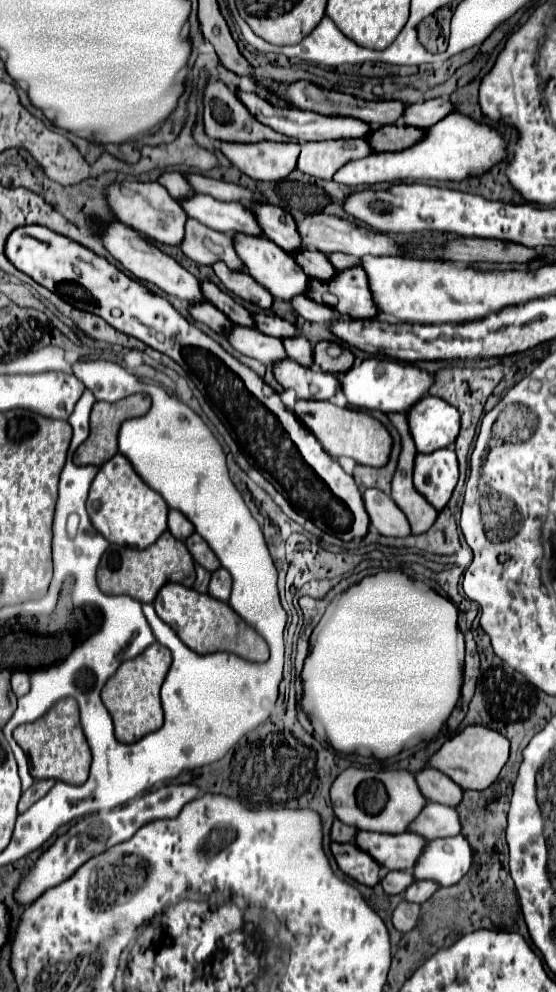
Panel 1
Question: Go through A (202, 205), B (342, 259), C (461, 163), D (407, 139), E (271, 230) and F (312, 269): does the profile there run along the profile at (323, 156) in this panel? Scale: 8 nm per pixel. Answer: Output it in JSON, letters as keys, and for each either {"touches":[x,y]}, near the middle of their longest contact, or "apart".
{"A":"apart","B":"apart","C":{"touches":[351,161]},"D":{"touches":[370,145]},"E":"apart","F":"apart"}

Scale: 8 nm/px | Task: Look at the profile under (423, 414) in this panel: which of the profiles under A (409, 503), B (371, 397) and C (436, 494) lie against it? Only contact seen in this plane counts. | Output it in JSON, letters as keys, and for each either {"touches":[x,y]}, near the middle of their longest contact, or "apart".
{"A":{"touches":[411,433]},"B":{"touches":[417,401]},"C":{"touches":[434,450]}}

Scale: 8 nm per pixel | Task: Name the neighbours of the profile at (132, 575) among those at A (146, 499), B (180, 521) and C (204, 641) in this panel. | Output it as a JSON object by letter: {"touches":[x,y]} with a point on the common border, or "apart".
{"A":{"touches":[138,548]},"B":{"touches":[174,536]},"C":{"touches":[171,582]}}

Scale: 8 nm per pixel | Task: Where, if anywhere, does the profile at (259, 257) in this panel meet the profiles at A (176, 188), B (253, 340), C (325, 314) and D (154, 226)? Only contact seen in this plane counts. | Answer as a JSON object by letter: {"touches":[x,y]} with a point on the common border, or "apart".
{"A":"apart","B":"apart","C":{"touches":[297,297]},"D":"apart"}

